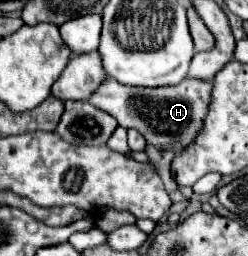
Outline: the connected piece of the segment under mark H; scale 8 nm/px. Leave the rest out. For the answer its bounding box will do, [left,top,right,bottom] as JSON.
[89,78,209,150]

